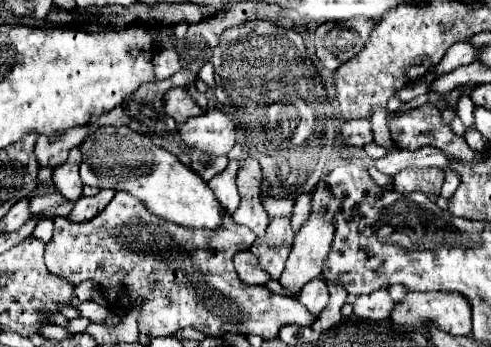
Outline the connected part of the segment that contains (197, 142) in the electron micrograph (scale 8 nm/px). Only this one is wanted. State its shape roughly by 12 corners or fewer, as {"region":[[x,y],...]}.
{"region":[[207,111],[177,129],[189,149],[227,155],[235,123]]}

